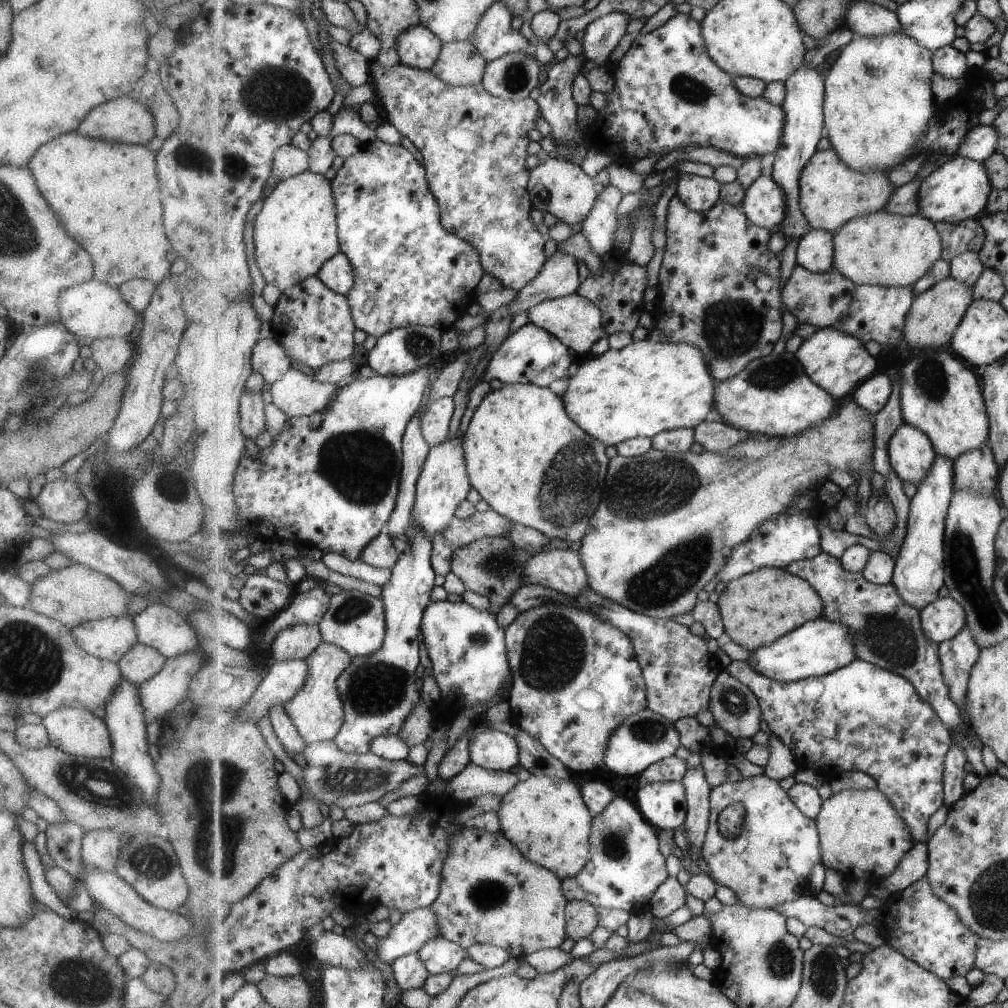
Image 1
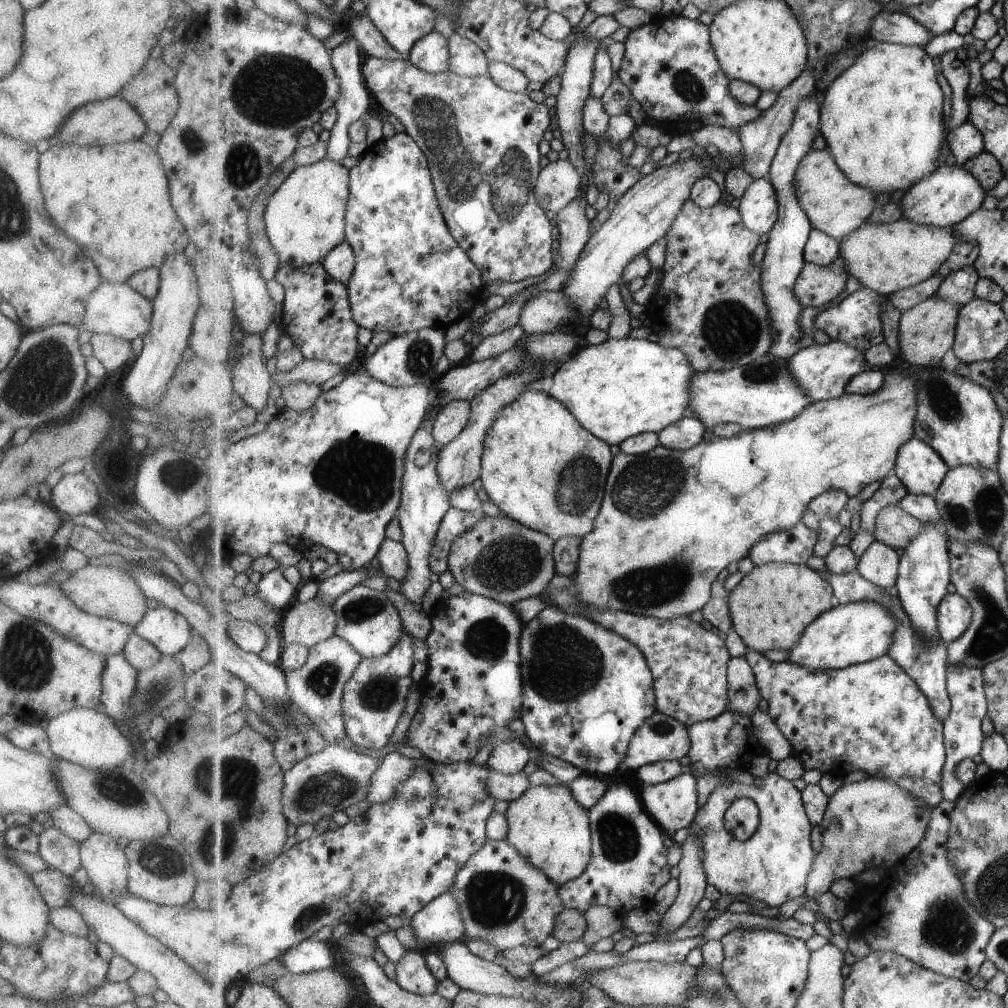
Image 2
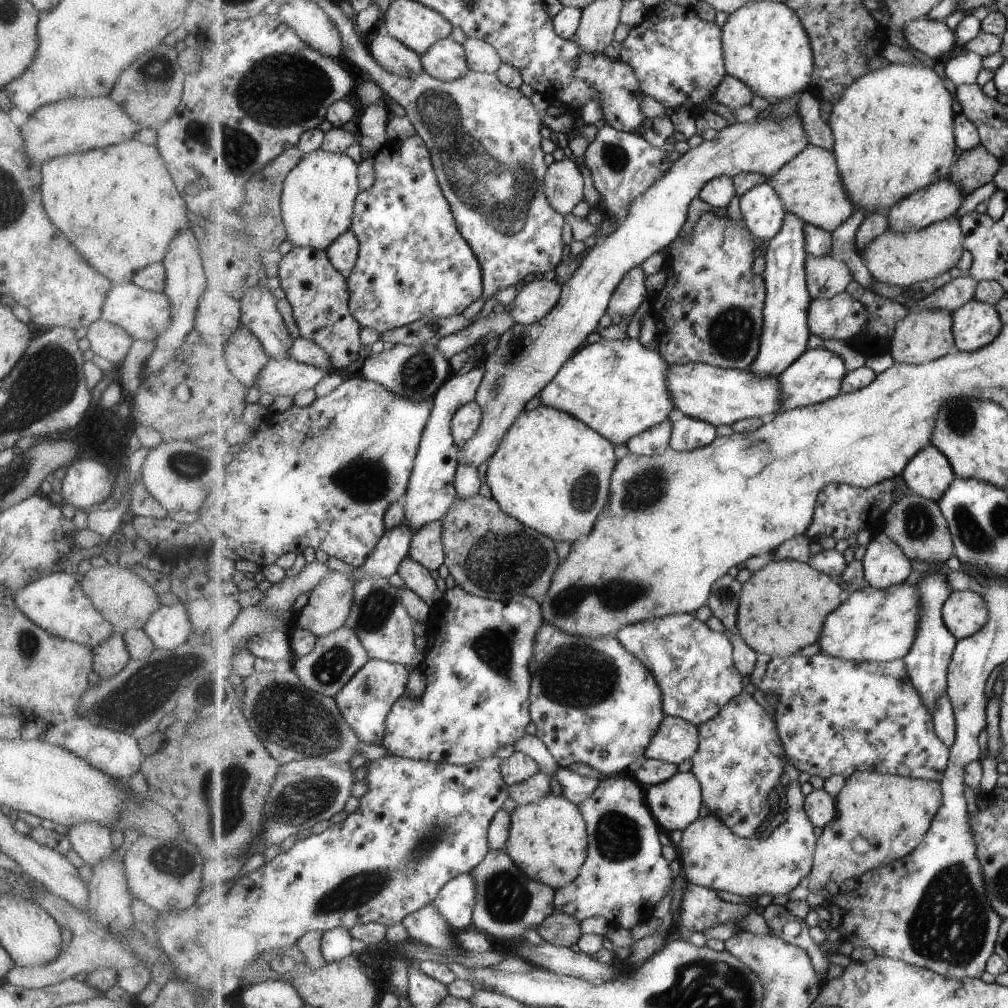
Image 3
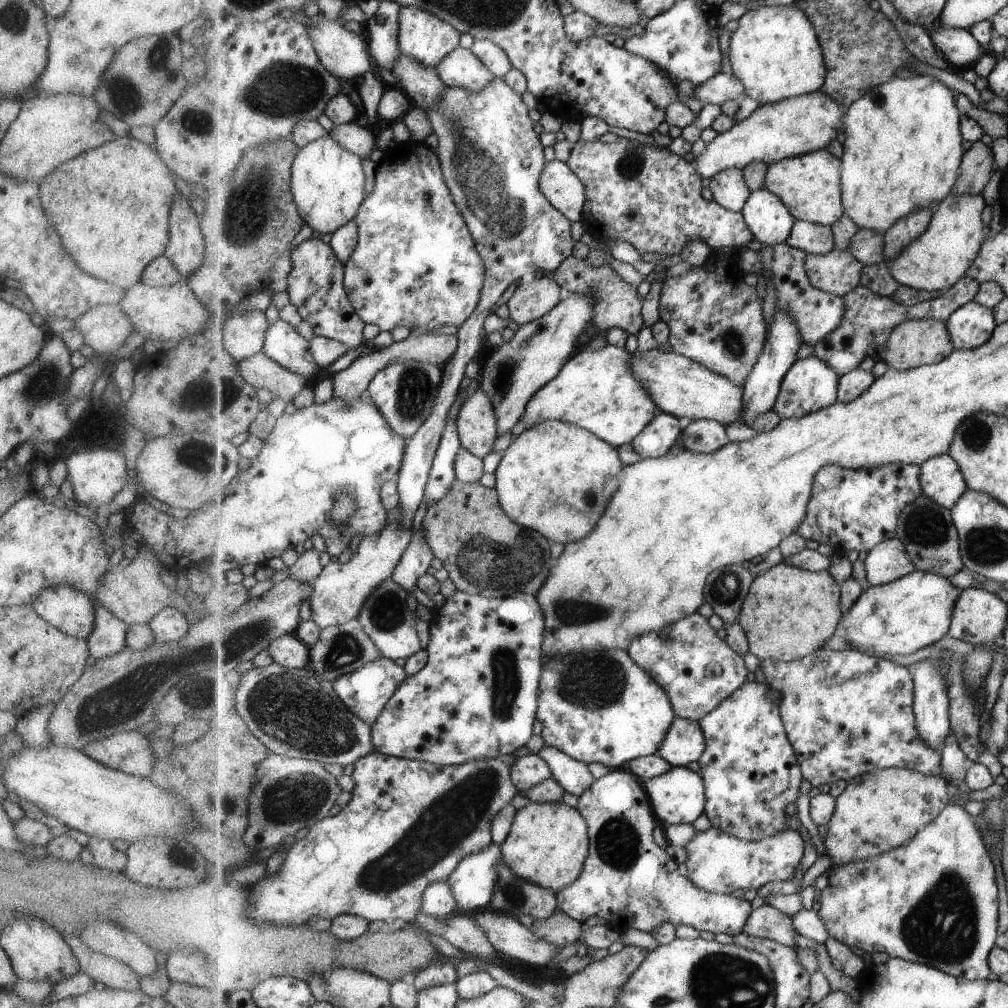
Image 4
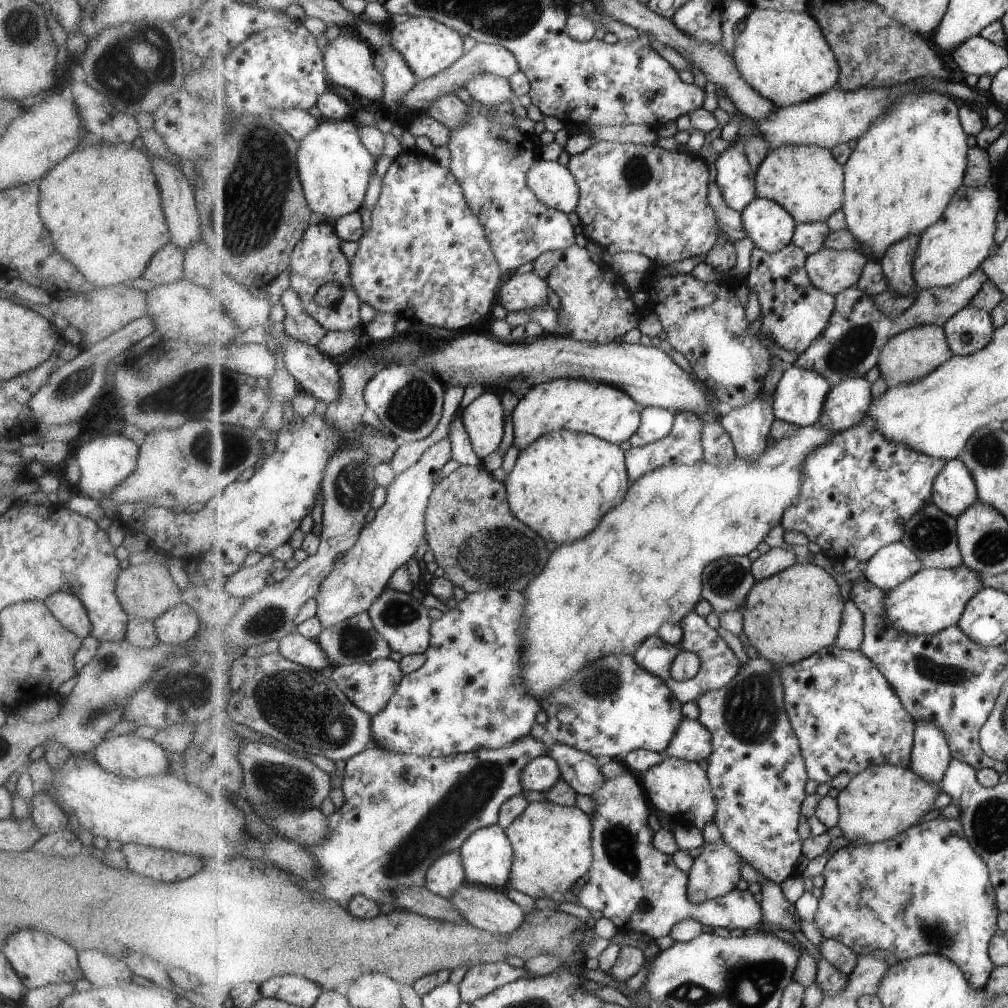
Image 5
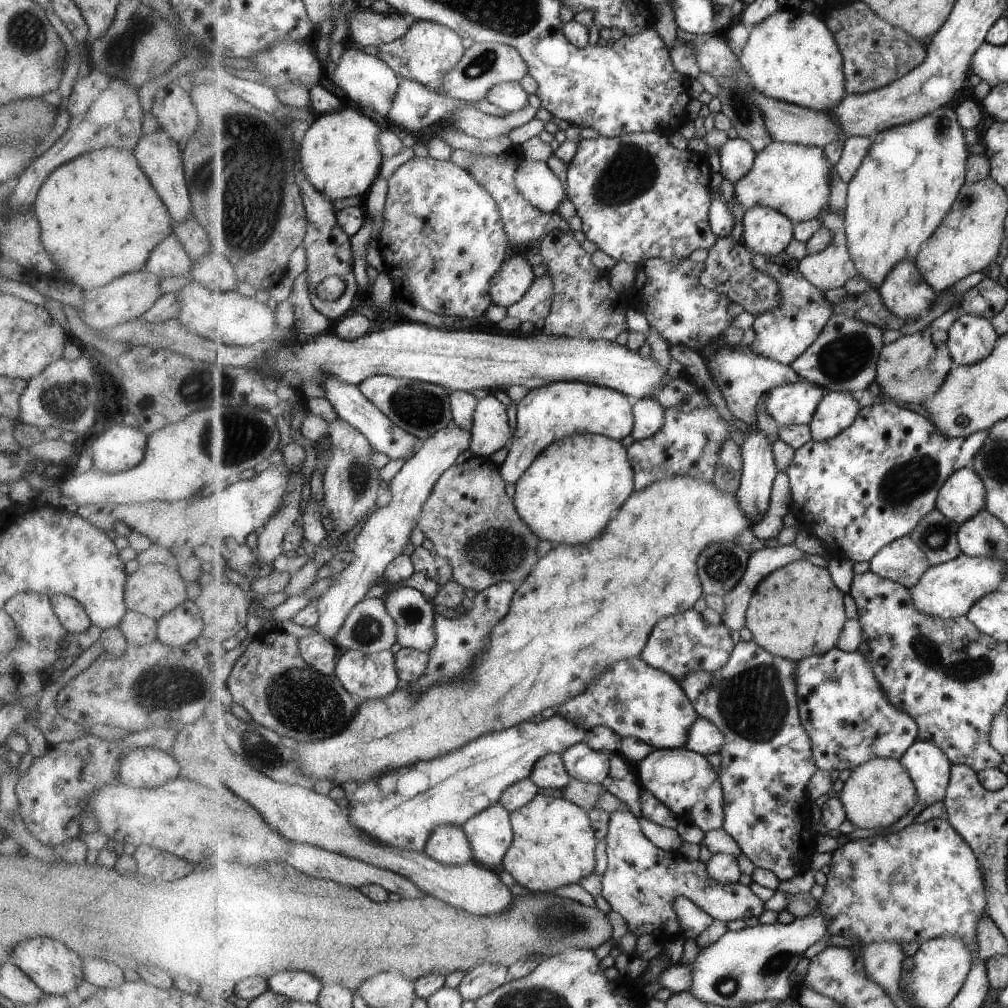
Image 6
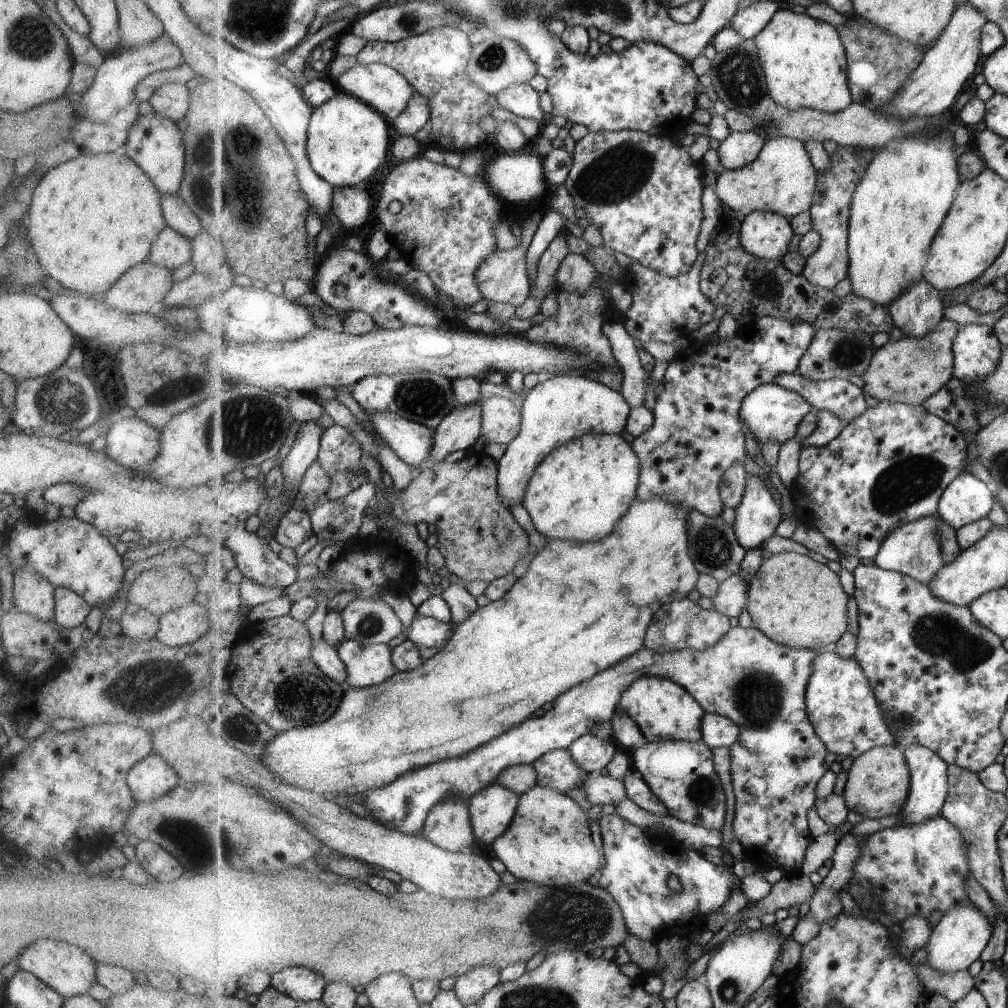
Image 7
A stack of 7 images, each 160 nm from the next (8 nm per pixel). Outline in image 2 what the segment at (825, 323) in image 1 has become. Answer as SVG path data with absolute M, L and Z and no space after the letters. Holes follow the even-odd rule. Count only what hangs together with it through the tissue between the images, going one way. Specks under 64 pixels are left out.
M806 262L794 292L805 307L827 306L845 290L849 274L838 262L827 266Z

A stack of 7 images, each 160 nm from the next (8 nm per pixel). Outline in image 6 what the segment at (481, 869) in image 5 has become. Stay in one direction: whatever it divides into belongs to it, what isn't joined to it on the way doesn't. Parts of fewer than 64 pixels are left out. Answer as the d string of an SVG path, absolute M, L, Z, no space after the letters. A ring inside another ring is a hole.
M493 804L493 808L473 816L463 830L469 838L474 860L493 872L500 872L515 836L512 817L505 806Z

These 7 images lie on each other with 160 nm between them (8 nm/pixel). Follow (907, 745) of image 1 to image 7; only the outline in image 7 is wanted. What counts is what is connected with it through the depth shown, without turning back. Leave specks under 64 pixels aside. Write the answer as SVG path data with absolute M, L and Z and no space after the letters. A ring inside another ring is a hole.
M833 647L823 650L814 660L806 703L816 733L835 755L844 754L855 760L869 749L897 745L892 722L884 716L876 692L857 658L844 659Z

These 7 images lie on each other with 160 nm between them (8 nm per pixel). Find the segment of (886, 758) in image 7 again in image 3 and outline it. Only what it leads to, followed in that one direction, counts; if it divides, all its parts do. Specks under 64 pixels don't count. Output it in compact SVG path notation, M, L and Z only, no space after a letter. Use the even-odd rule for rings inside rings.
M876 771L850 774L836 795L837 818L818 838L813 871L808 876L810 892L821 892L829 882L840 886L849 879L863 876L865 872L873 872L875 868L911 855L923 843L943 804L944 789L939 782ZM857 837L867 840L867 852L857 852L853 848L853 840Z

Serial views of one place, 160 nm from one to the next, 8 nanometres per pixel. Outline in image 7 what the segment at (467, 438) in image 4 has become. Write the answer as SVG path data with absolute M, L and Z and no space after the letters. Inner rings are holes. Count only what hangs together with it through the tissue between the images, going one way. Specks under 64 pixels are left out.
M493 395L482 402L482 440L485 444L512 443L522 427L522 405Z

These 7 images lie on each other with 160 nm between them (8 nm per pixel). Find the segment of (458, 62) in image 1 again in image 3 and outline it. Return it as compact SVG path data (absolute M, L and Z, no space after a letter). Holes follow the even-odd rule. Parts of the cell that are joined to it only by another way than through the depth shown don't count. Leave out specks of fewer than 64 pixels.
M469 38L464 45L471 70L481 73L497 73L504 64L497 48L485 40Z

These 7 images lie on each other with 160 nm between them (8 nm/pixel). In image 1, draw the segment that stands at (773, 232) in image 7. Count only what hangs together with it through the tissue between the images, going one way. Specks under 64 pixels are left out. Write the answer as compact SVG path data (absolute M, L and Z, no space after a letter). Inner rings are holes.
M772 175L759 176L747 190L742 207L753 224L776 230L789 214L789 194Z

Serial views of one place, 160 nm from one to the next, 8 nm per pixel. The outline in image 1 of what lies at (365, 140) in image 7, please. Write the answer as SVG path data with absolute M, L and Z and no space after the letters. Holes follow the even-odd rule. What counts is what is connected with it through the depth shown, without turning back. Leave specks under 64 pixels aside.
M306 171L282 181L271 195L264 198L264 205L254 225L251 235L252 255L258 280L274 285L281 295L285 294L285 290L295 288L295 284L307 280L309 276L318 275L321 268L341 252L336 197L333 196L332 182L323 174Z

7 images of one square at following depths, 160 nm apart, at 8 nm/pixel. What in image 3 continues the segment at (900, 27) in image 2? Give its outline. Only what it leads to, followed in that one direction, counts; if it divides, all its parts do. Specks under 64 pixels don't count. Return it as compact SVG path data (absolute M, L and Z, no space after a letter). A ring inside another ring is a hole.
M926 17L909 20L903 28L904 38L919 52L932 60L949 54L958 46L956 30L951 30L945 22L929 20Z

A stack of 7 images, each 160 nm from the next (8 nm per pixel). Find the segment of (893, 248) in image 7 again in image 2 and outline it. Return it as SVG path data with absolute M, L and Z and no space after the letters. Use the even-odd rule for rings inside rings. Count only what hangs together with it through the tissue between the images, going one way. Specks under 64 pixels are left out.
M878 42L864 50L864 52L857 57L857 60L848 69L844 70L838 77L836 77L829 86L823 91L825 97L821 107L821 122L820 131L825 135L828 142L828 148L832 155L836 157L837 164L841 170L855 183L871 189L875 194L887 192L892 194L897 190L909 190L918 182L921 182L925 177L932 175L941 165L939 163L939 156L943 144L947 143L948 131L945 128L945 118L943 118L943 104L945 104L945 92L939 84L940 69L937 68L935 60L923 47L917 45L902 45L901 43L885 43Z

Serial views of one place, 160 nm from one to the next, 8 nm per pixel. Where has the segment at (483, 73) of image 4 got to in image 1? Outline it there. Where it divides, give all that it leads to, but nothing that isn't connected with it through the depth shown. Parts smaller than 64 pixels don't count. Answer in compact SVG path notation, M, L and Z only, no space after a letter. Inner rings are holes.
M413 24L409 31L401 34L397 40L397 50L401 63L412 68L431 71L437 63L444 43L427 25Z

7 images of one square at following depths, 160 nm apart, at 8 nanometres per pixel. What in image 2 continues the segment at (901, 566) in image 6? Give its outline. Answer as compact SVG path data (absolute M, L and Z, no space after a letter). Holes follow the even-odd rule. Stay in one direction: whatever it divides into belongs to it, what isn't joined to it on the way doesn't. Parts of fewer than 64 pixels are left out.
M876 540L860 558L857 572L882 589L898 583L901 557L892 546Z

